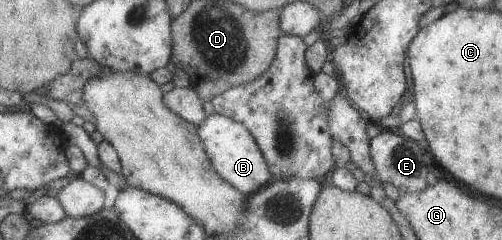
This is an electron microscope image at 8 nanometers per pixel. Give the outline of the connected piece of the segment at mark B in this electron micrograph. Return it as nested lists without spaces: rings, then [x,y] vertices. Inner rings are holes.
[[[209,115],[197,126],[197,135],[205,147],[205,153],[215,173],[239,193],[252,195],[273,181],[267,161],[261,155],[257,141],[253,141],[253,135],[247,131],[245,125],[223,115]]]

